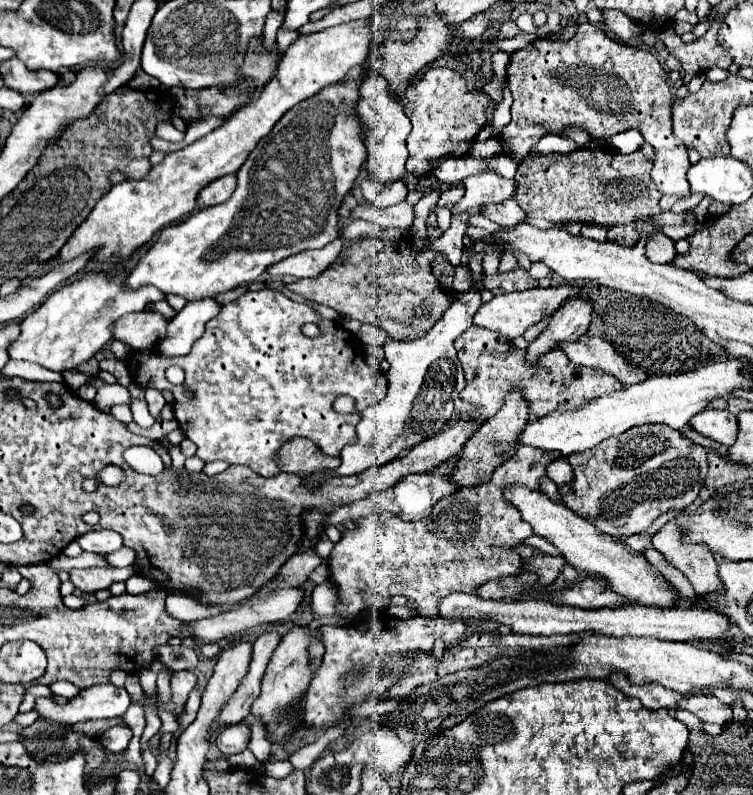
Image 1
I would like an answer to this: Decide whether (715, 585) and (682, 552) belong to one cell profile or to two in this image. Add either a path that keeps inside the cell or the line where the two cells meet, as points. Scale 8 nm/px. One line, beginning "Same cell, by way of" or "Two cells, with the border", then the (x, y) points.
Same cell, by way of (698, 569)

